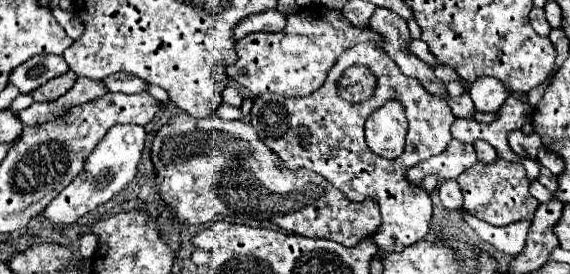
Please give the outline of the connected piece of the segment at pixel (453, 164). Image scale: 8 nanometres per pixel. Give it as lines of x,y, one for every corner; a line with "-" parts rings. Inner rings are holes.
452,140
442,154
432,156
420,162
418,166
410,168
408,178
414,184
420,184
426,174
436,174
438,178
458,178
464,170
468,170
468,166
474,166
476,162
478,158
472,144

